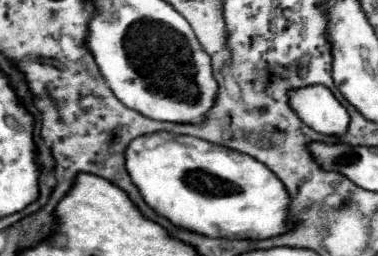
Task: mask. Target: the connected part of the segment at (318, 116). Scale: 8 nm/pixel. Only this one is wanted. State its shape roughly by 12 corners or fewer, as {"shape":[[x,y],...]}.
{"shape":[[325,86],[291,90],[307,126],[345,136],[347,108]]}

